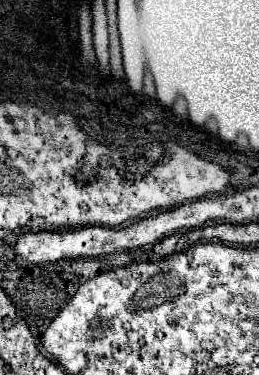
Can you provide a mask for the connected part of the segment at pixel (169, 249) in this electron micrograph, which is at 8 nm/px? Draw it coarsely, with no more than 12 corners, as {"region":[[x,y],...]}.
{"region":[[171,235],[153,246],[153,252],[164,258],[177,250],[179,237]]}

